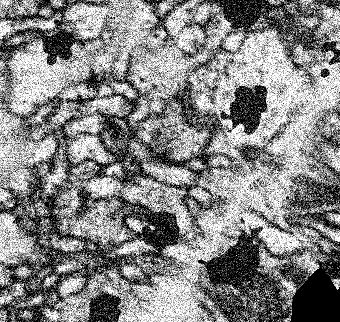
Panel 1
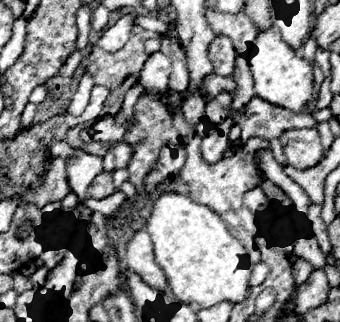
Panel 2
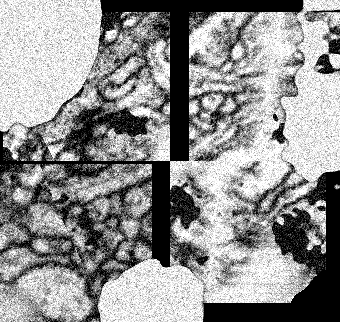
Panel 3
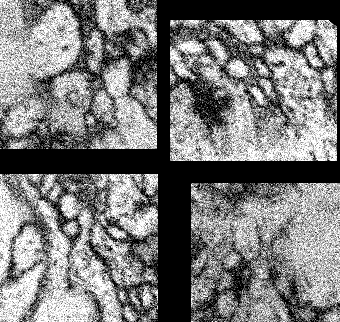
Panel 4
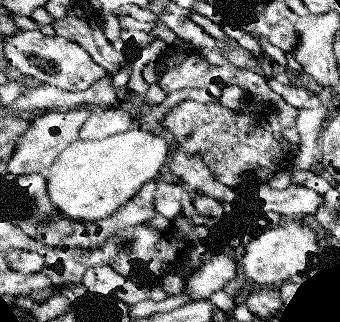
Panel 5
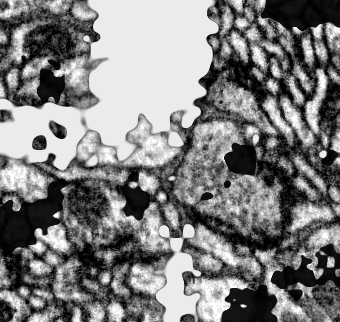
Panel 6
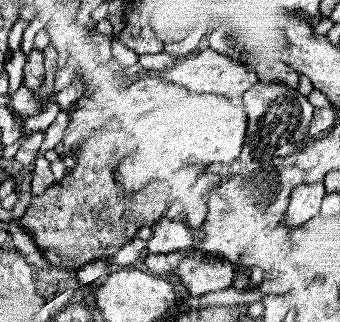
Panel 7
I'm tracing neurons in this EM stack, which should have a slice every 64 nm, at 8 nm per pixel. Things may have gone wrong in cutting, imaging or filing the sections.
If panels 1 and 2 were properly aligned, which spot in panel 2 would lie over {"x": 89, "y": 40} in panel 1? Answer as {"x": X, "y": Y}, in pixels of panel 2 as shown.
{"x": 288, "y": 146}

